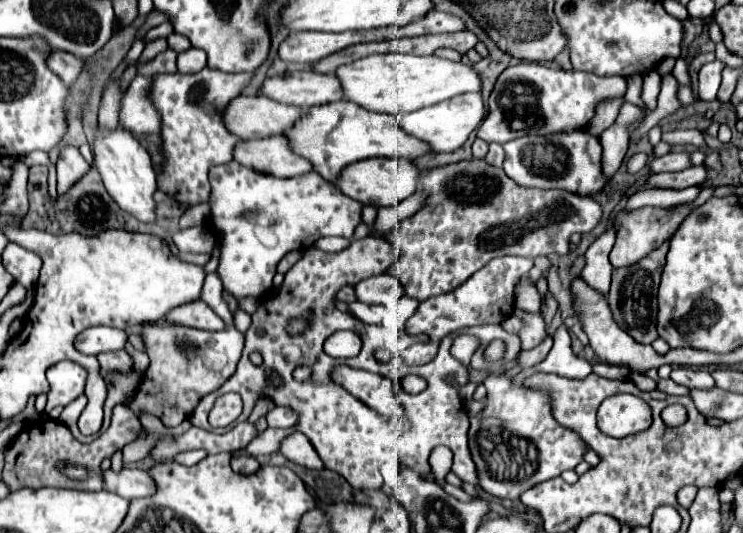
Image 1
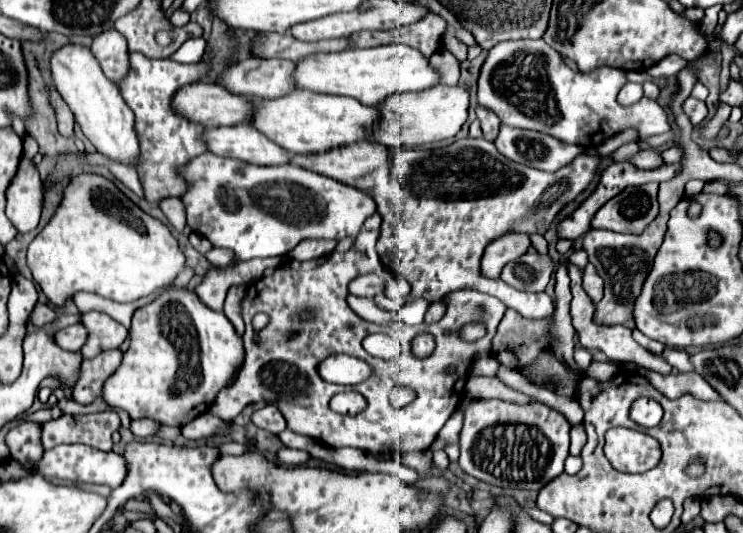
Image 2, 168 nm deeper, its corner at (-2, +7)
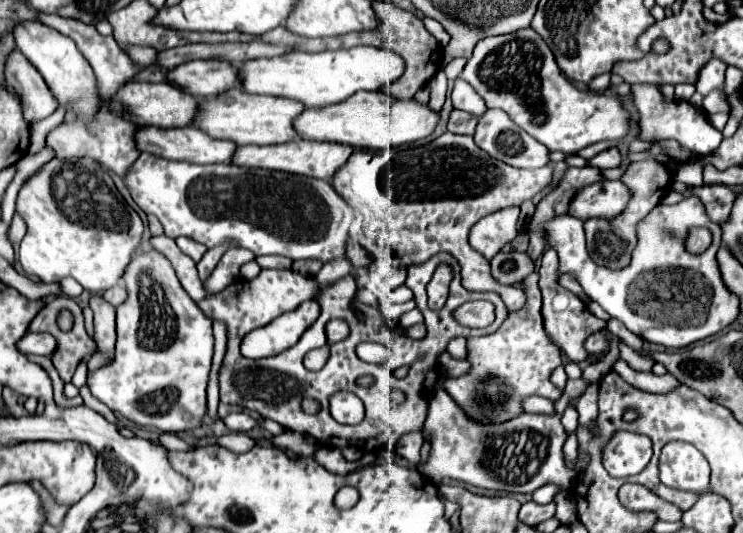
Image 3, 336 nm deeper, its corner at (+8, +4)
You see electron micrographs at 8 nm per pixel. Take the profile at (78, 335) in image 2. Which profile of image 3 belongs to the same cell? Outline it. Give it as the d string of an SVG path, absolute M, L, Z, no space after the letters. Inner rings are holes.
M27 332L19 342L17 342L19 352L23 354L39 354L39 356L51 356L55 352L55 338L51 334L37 334L37 332Z

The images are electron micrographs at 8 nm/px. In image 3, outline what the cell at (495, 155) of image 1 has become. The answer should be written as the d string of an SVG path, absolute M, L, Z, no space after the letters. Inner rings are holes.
M455 80L455 88L453 88L453 108L455 110L465 110L469 114L483 114L487 110L483 98L471 88L471 86L465 86L463 80Z

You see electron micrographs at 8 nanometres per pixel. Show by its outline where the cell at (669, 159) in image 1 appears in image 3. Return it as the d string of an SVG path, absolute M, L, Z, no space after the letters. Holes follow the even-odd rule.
M609 148L609 150L601 152L601 154L597 154L595 158L591 158L589 162L591 162L591 166L597 166L597 168L619 168L621 160L623 158L621 158L619 150L617 148Z

